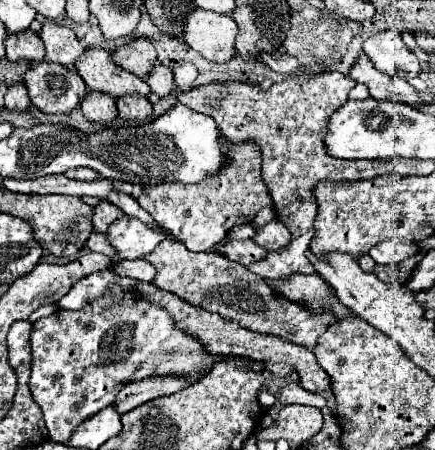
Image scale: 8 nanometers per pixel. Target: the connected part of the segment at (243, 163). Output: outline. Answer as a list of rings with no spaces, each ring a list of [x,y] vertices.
[[[251,144],[233,146],[235,150],[231,150],[231,154],[235,154],[235,166],[227,166],[223,174],[217,174],[215,178],[205,178],[199,184],[169,182],[145,186],[145,192],[137,198],[139,204],[153,216],[153,220],[161,228],[175,234],[193,252],[209,250],[217,240],[225,238],[233,226],[253,222],[255,214],[261,208],[271,206],[273,202],[261,180],[259,148],[253,148]]]

